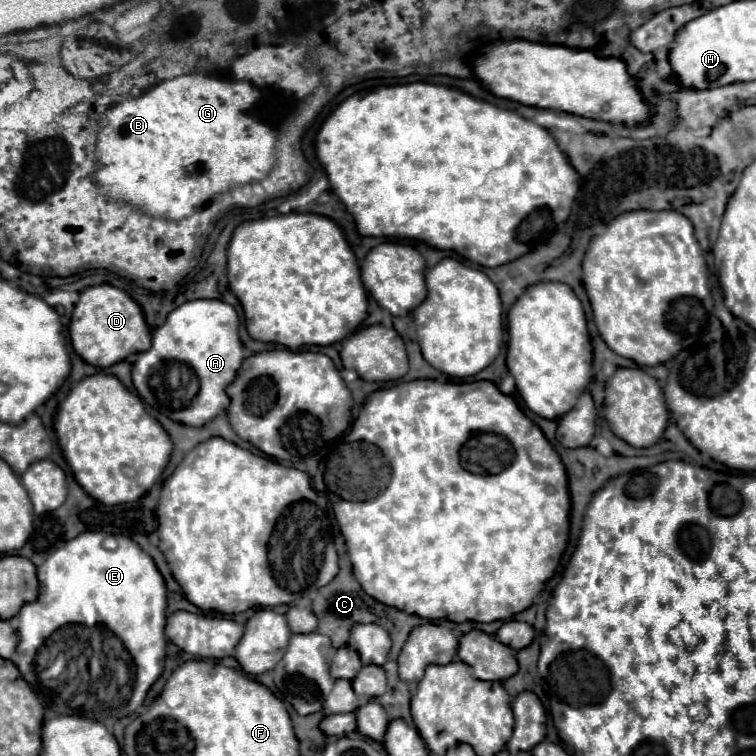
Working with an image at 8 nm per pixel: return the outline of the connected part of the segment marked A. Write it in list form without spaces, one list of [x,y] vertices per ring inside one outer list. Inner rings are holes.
[[[194,299],[176,307],[168,315],[166,323],[154,331],[152,347],[140,353],[134,361],[132,381],[142,401],[156,411],[169,415],[172,420],[190,427],[200,427],[220,415],[222,409],[226,409],[230,403],[224,389],[228,383],[232,383],[244,359],[238,327],[240,319],[236,309],[218,299]],[[162,361],[182,361],[190,365],[190,383],[174,383],[174,409],[170,405],[166,407],[166,403],[170,403],[170,395],[166,397],[164,391],[170,391],[170,369],[168,365],[164,367]]]

